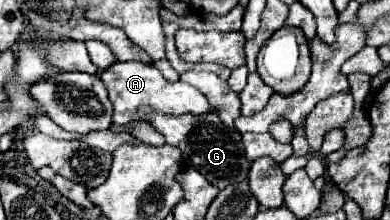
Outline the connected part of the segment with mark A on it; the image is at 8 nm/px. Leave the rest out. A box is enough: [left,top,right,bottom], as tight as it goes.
[101,61,211,125]

